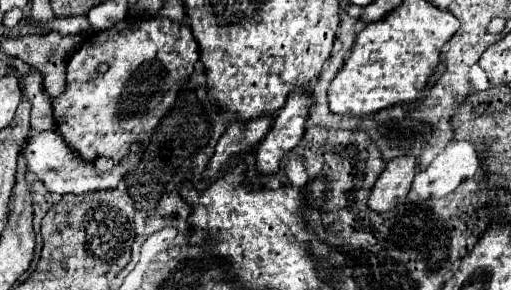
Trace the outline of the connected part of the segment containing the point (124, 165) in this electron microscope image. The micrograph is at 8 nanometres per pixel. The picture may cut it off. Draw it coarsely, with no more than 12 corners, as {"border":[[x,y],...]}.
{"border":[[57,131],[25,143],[29,171],[47,191],[83,195],[115,189],[141,149],[107,175],[81,161]]}

